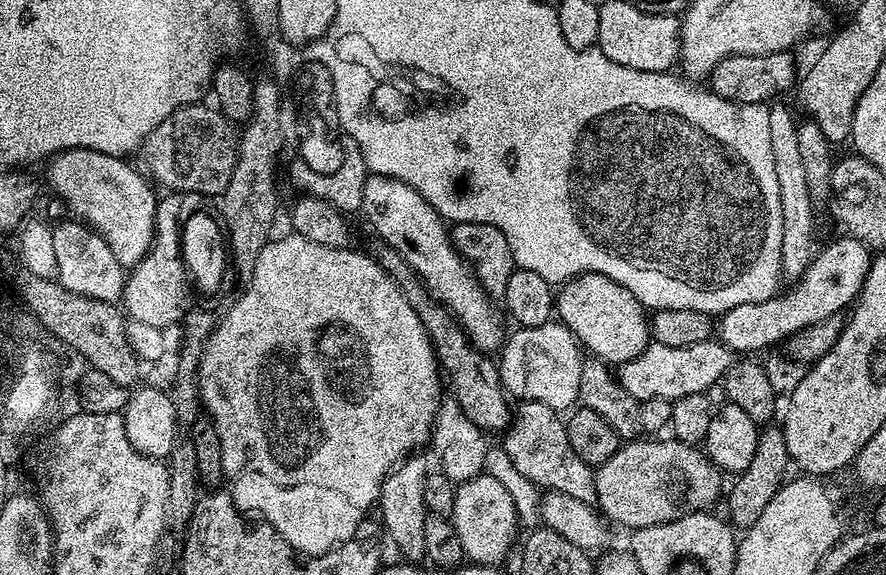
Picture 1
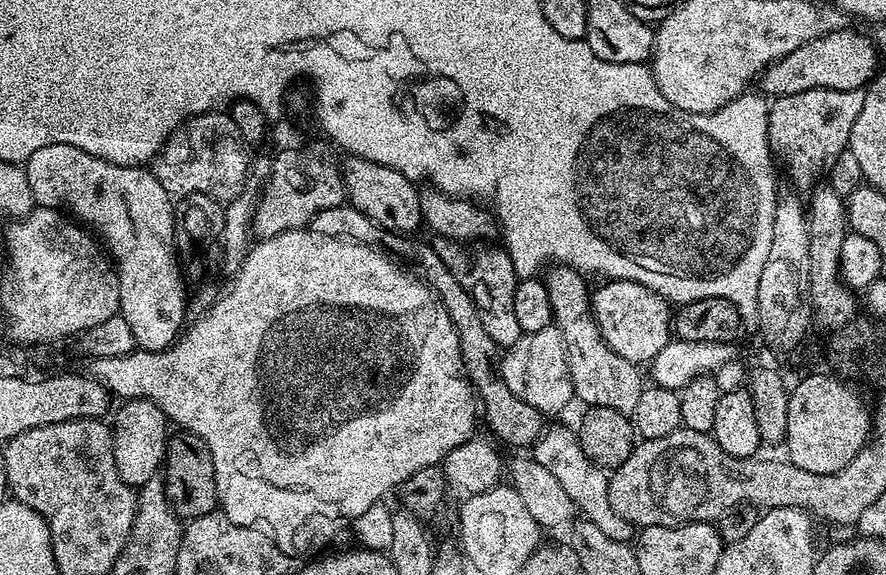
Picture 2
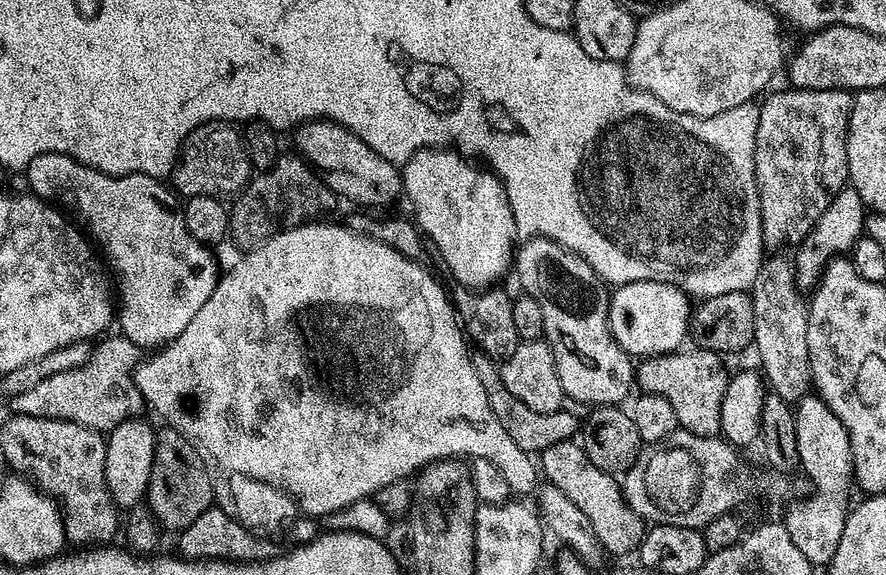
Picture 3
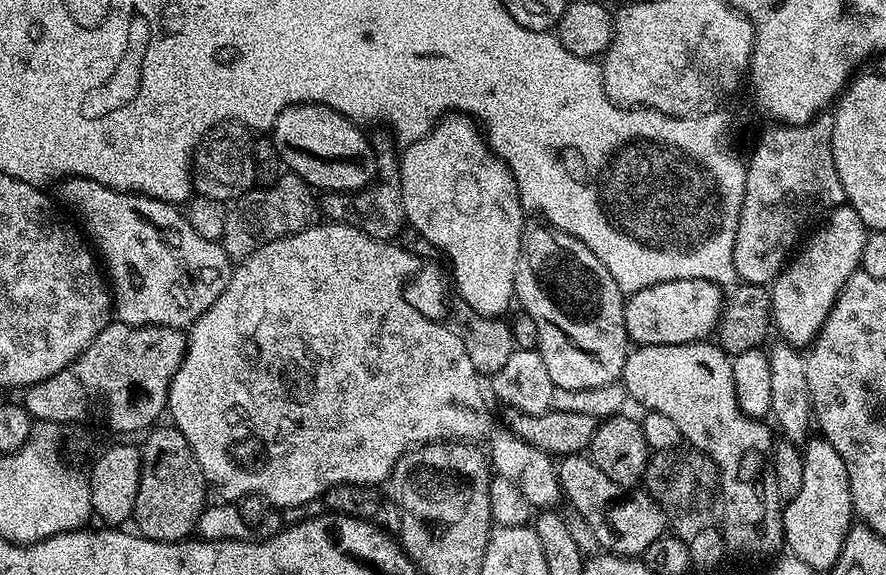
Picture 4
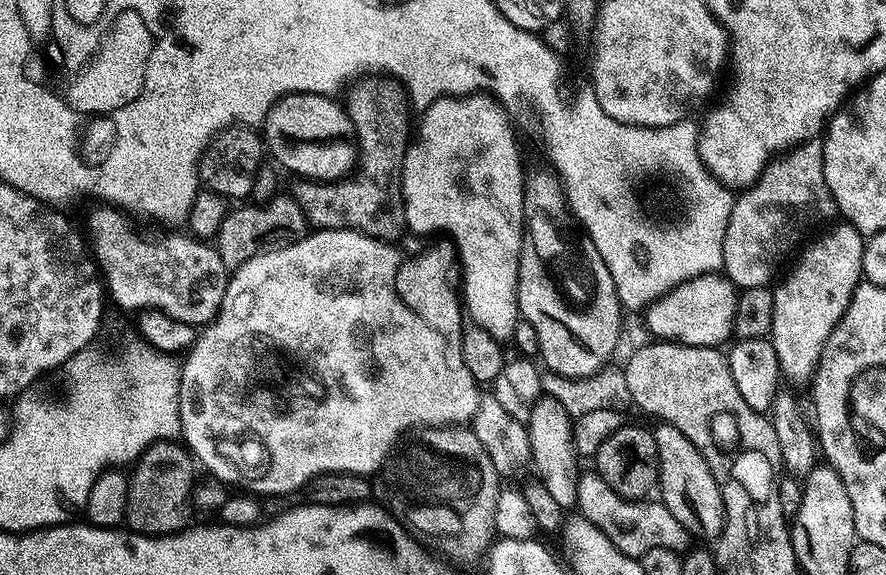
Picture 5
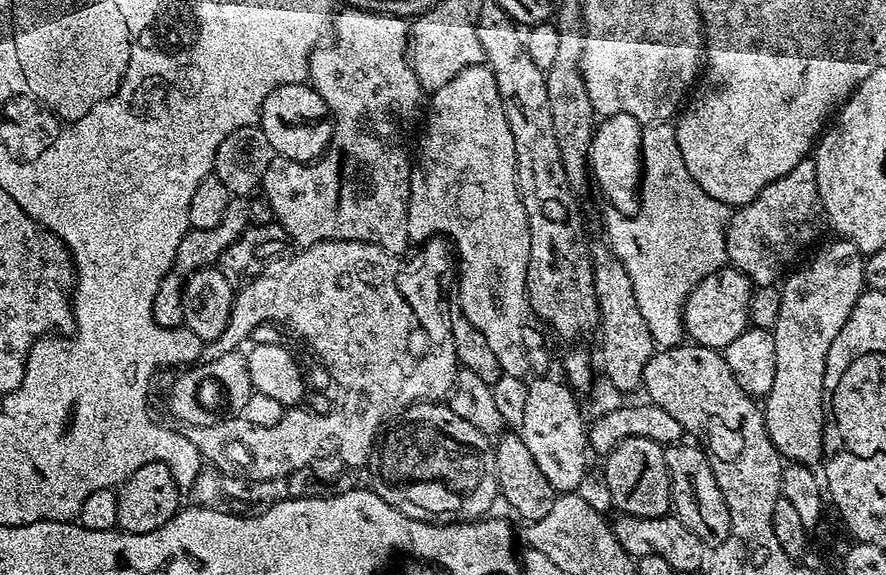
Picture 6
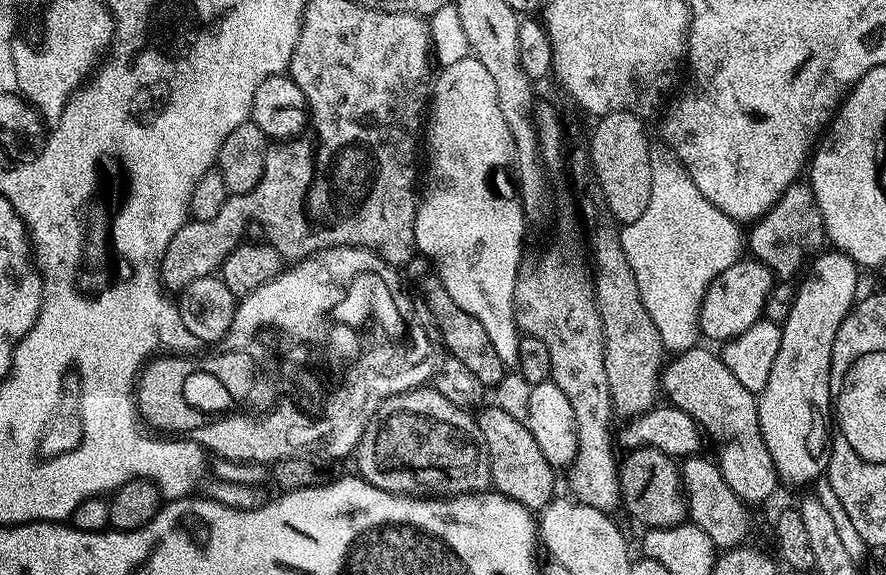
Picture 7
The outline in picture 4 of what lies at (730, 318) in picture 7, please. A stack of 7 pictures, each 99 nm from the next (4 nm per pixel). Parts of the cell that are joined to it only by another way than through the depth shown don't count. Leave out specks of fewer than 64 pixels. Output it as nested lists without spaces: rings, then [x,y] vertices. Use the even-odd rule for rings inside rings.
[[[682,278],[646,286],[624,302],[624,321],[629,341],[642,344],[694,344],[711,337],[724,308],[725,289],[702,278]]]

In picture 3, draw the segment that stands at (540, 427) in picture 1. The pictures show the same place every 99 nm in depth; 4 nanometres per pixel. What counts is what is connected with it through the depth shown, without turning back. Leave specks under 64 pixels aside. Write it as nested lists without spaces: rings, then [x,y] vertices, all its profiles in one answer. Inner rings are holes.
[[[575,439],[558,442],[556,446],[539,453],[538,464],[543,479],[558,486],[558,490],[562,490],[562,494],[566,494],[566,498],[570,498],[570,502],[574,502],[574,506],[578,506],[578,510],[590,518],[590,526],[594,526],[594,534],[603,544],[605,553],[624,556],[627,552],[635,553],[639,549],[646,531],[645,521],[630,505],[624,503],[624,493],[617,477],[613,473],[598,470],[598,466],[590,462]]]

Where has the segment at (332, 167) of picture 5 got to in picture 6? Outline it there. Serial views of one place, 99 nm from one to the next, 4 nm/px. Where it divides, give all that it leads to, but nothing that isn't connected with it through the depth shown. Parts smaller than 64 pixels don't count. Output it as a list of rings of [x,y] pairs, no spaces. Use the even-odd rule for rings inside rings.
[[[311,83],[287,84],[278,86],[266,94],[266,102],[260,107],[258,126],[270,138],[270,146],[277,157],[285,156],[291,162],[311,162],[324,154],[328,147],[329,137],[304,136],[304,128],[316,124],[328,116],[326,102],[322,102],[322,94],[315,92]]]

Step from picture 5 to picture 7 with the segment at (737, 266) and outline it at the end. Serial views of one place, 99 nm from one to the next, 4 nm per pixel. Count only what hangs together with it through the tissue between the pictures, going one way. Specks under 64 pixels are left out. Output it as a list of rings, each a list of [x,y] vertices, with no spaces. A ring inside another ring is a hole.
[[[797,182],[791,184],[782,194],[782,198],[773,206],[769,212],[760,217],[751,225],[752,233],[749,231],[746,236],[746,248],[755,259],[761,260],[763,264],[772,272],[773,277],[781,281],[788,282],[793,278],[792,275],[800,267],[807,265],[825,247],[826,237],[824,234],[824,223],[822,214],[816,205],[816,199],[811,187],[807,183]]]

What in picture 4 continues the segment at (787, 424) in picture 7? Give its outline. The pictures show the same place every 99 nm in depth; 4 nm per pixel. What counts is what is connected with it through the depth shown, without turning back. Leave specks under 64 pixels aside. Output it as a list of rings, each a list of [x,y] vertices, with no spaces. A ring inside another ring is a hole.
[[[847,204],[832,209],[825,215],[821,224],[809,235],[810,240],[803,243],[799,252],[785,265],[785,269],[773,281],[770,291],[772,293],[772,319],[775,331],[781,332],[783,343],[793,346],[811,345],[816,334],[826,322],[830,310],[834,306],[838,293],[841,292],[845,282],[860,267],[863,247],[868,237],[868,229],[858,212]]]

